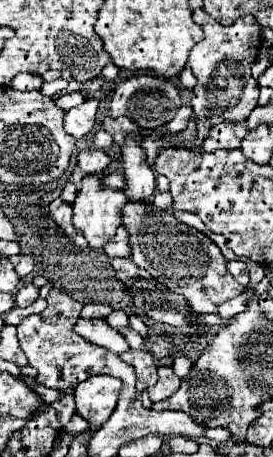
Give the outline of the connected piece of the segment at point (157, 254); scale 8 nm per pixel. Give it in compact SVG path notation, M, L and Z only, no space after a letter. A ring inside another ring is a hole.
M127 202L121 212L121 226L129 232L131 260L135 266L145 268L157 282L169 290L183 294L193 312L215 312L217 306L229 298L239 296L245 288L227 272L221 250L199 230L179 222L165 210L155 210L147 202Z

